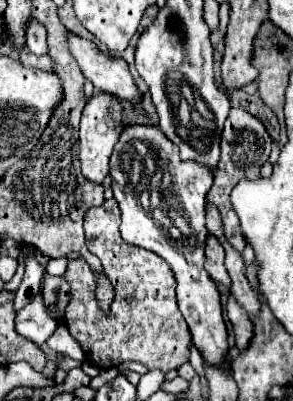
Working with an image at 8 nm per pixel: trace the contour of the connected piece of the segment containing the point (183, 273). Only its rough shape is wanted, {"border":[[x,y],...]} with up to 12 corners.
{"border":[[158,126],[110,158],[122,240],[162,256],[204,362],[228,332],[204,268],[212,174]]}

